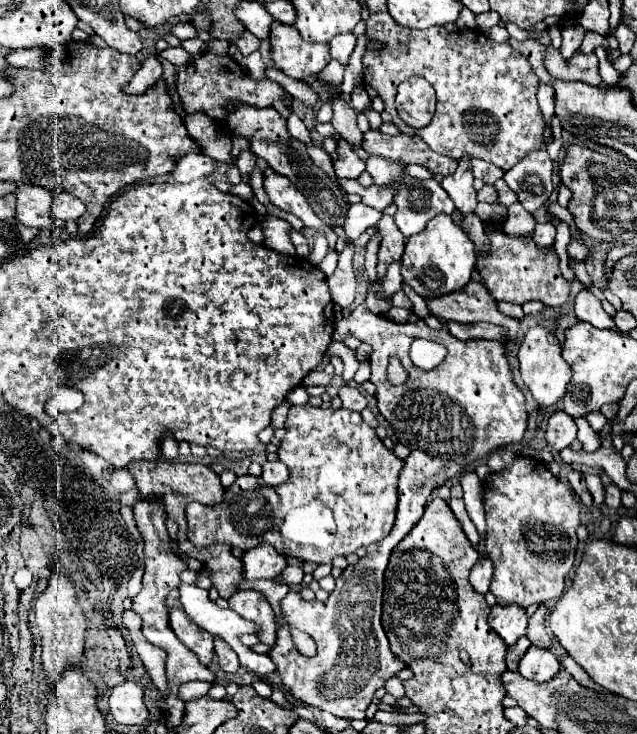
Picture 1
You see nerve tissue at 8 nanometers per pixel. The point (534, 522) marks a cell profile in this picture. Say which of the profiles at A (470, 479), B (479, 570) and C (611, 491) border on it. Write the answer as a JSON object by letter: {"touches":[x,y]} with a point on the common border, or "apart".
{"A":{"touches":[484,508]},"B":{"touches":[493,569]},"C":"apart"}

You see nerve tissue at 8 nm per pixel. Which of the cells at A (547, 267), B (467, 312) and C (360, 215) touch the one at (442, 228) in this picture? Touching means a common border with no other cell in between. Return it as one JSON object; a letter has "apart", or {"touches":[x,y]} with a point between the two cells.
{"A":{"touches":[475,263]},"B":{"touches":[451,292]},"C":"apart"}

